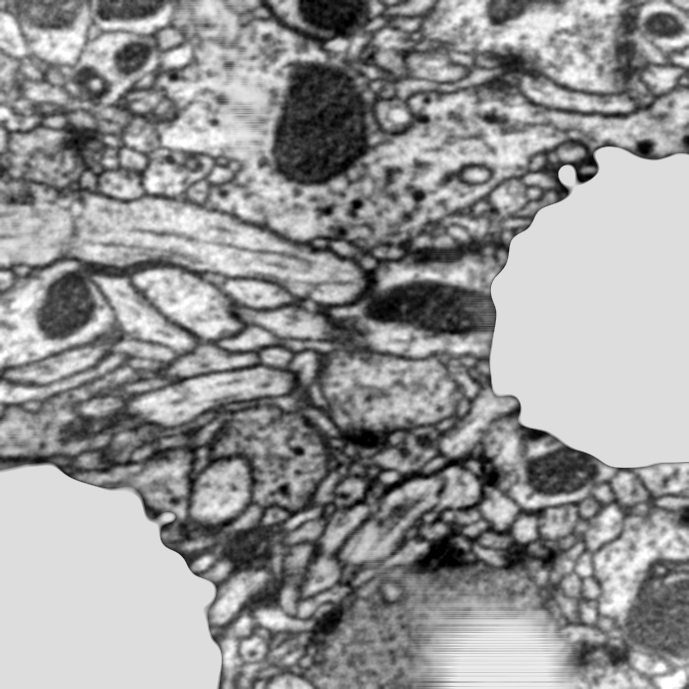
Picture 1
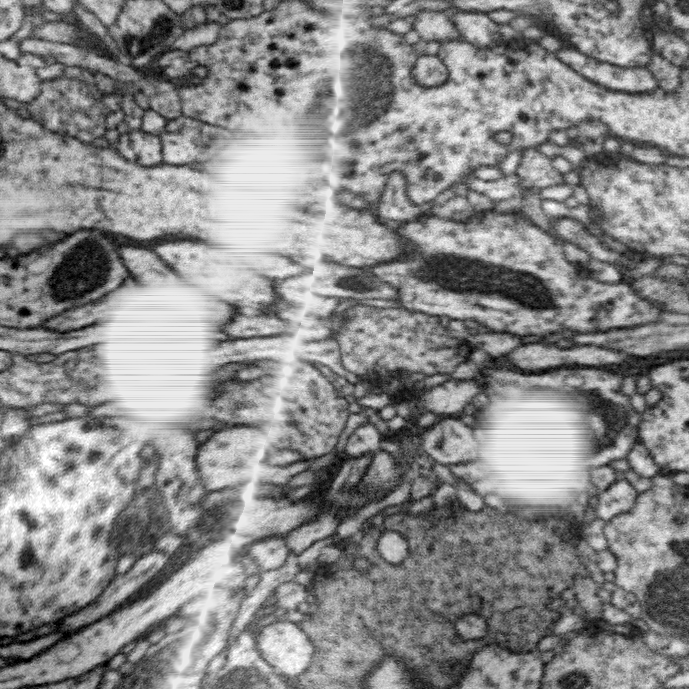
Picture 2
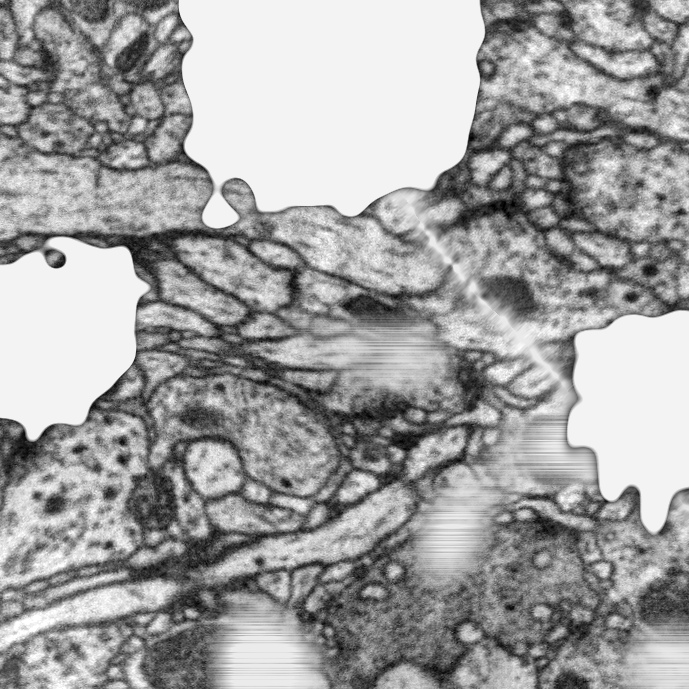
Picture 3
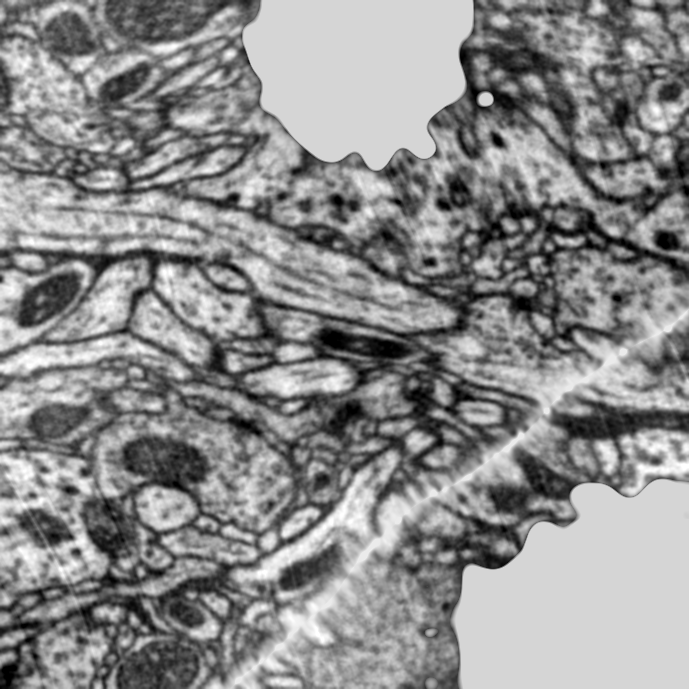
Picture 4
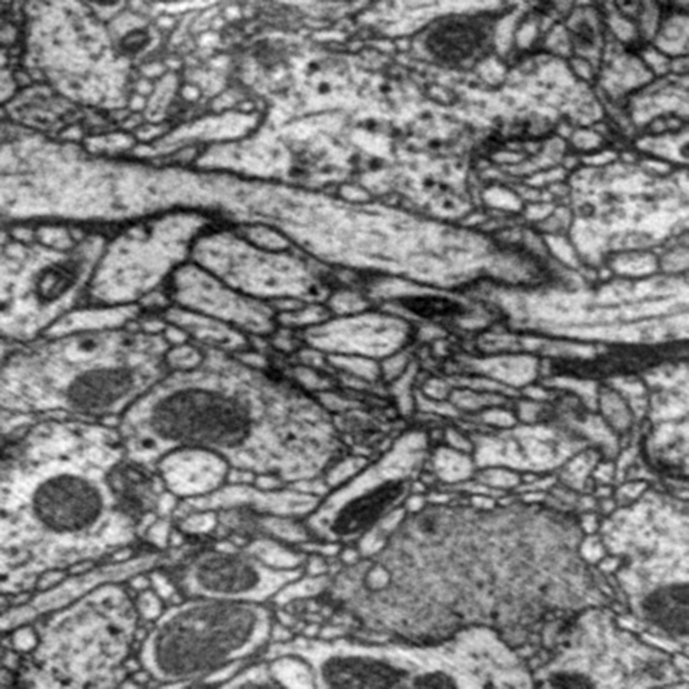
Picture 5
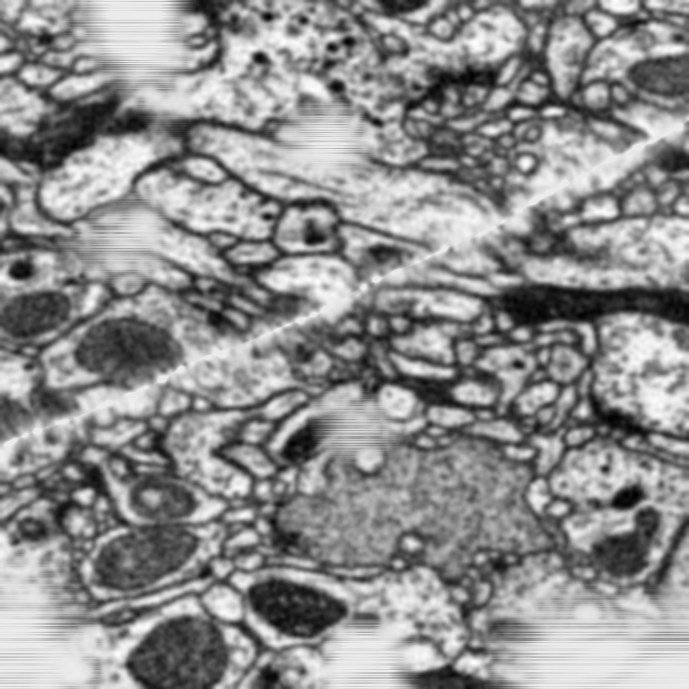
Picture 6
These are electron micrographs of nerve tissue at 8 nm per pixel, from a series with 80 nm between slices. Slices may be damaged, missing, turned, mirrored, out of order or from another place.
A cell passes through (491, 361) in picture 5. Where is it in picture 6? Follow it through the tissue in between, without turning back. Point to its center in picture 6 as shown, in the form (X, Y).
(446, 304)

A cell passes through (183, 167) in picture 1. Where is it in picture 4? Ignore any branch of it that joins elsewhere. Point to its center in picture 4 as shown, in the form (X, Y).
(170, 154)

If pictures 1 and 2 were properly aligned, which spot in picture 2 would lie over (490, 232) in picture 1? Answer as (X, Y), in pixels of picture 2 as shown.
(508, 202)

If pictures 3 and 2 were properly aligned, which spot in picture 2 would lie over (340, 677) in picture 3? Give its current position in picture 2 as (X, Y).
(326, 645)

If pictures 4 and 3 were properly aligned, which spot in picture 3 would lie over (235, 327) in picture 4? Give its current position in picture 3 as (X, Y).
(285, 296)

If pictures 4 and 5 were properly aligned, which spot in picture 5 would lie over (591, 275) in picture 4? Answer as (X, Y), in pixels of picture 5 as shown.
(618, 190)

